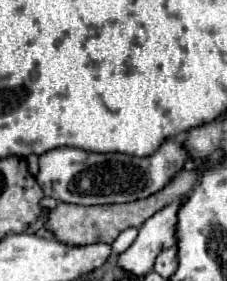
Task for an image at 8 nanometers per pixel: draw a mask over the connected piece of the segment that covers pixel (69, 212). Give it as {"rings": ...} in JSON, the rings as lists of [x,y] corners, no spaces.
{"rings":[[[180,170],[160,192],[144,198],[144,200],[136,200],[136,202],[128,202],[128,204],[112,204],[112,206],[76,206],[76,204],[64,204],[60,202],[54,210],[50,210],[48,214],[48,228],[56,234],[56,238],[64,244],[70,246],[86,246],[86,244],[110,244],[122,230],[136,226],[140,228],[146,218],[150,218],[152,214],[156,214],[156,210],[162,210],[164,206],[180,200],[182,196],[186,196],[192,186],[198,182],[200,178],[200,170]]]}

